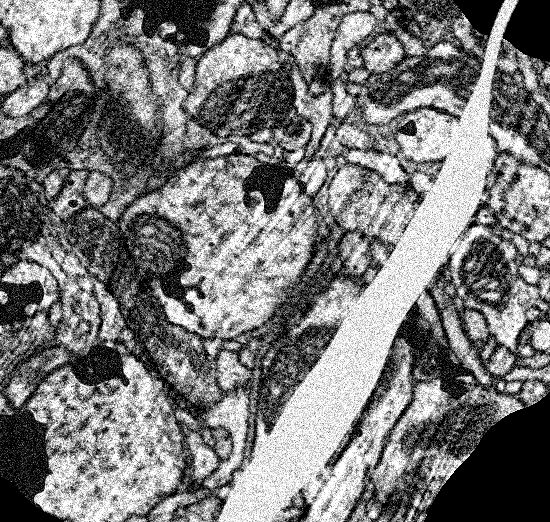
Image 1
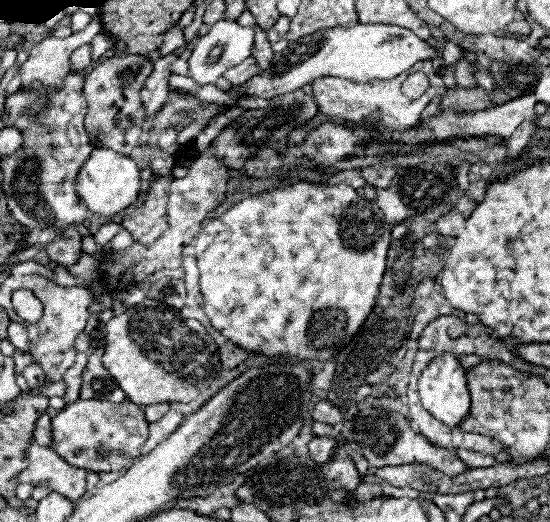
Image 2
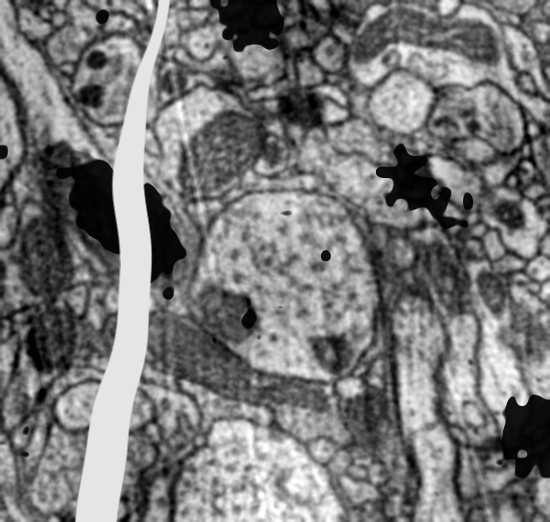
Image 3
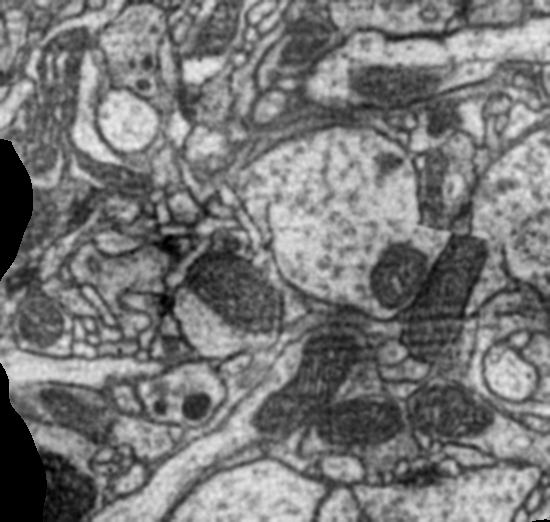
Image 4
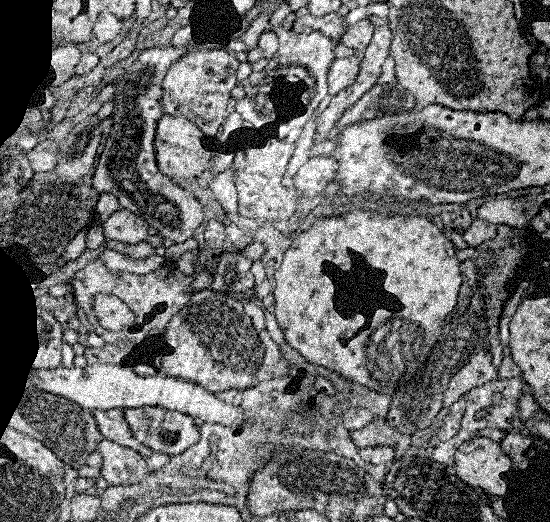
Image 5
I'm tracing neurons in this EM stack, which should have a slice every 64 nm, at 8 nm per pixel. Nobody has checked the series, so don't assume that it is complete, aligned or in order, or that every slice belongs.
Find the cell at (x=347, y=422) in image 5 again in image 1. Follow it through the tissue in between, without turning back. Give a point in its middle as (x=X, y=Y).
(x=98, y=186)

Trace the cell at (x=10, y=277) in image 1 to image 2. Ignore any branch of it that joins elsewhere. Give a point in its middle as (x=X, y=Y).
(x=443, y=387)

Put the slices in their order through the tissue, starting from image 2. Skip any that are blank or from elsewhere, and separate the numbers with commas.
2, 3, 4, 1, 5

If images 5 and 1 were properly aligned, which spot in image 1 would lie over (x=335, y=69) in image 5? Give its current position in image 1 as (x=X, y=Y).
(x=481, y=322)

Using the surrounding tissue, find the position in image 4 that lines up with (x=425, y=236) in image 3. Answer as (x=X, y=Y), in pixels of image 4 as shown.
(x=261, y=81)

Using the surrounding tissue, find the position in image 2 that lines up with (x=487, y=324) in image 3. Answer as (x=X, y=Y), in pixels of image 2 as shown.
(x=321, y=63)

